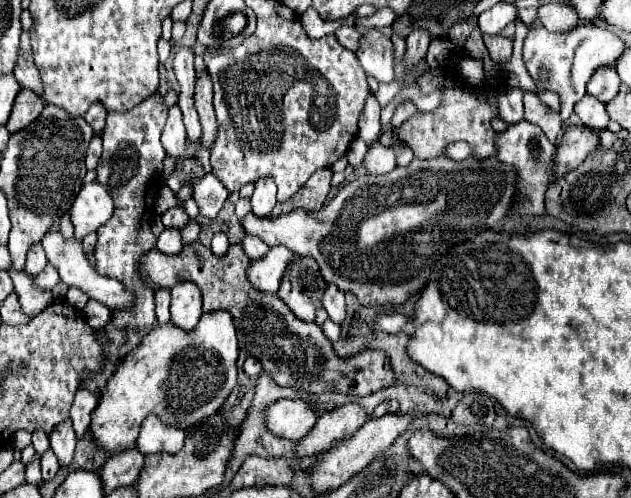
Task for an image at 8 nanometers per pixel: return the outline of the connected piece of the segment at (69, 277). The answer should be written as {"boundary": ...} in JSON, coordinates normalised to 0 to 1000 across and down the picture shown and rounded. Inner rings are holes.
{"boundary":[[[76,466],[73,478],[67,478],[67,494],[73,506],[74,520],[92,538],[95,546],[95,560],[105,574],[120,574],[130,586],[136,586],[146,602],[162,606],[171,618],[187,618],[187,614],[203,614],[209,590],[203,582],[197,582],[197,574],[187,574],[184,562],[174,558],[162,558],[152,550],[152,542],[143,534],[139,518],[130,506],[130,486],[114,478],[114,482],[101,482],[95,474],[95,466]]]}

